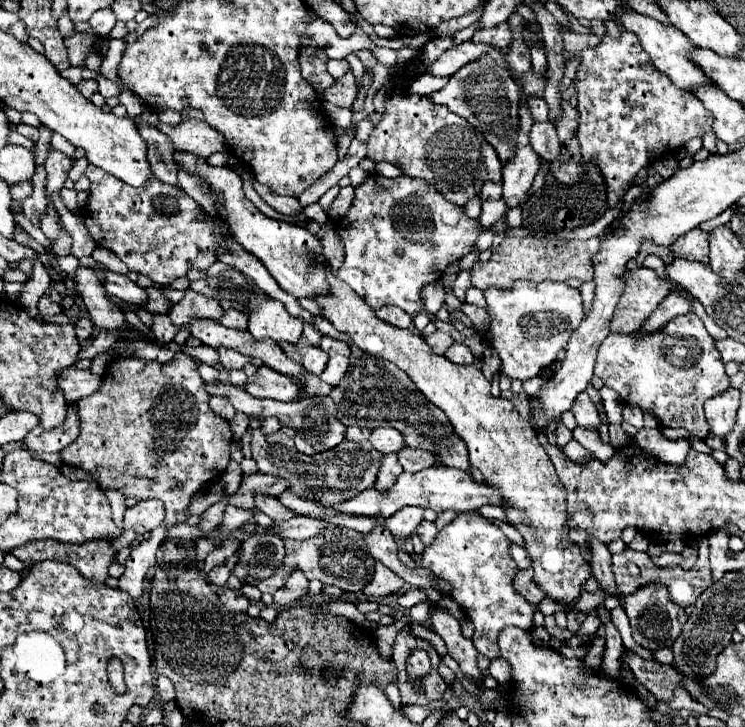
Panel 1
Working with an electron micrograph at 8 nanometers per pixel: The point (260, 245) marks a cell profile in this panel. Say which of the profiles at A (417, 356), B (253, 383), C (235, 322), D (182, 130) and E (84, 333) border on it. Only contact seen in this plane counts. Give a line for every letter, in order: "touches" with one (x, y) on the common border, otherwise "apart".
A: touches (328, 285)
B: apart
C: apart
D: touches (193, 153)
E: apart

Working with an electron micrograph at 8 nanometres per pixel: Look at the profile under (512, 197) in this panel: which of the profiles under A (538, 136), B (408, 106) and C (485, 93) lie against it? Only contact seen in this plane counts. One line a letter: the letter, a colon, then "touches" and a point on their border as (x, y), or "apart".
A: touches (531, 146)
B: touches (501, 172)
C: touches (517, 128)

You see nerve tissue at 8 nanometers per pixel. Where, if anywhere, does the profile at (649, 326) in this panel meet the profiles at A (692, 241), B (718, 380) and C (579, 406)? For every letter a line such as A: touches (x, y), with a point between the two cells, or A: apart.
A: apart
B: touches (665, 324)
C: apart

